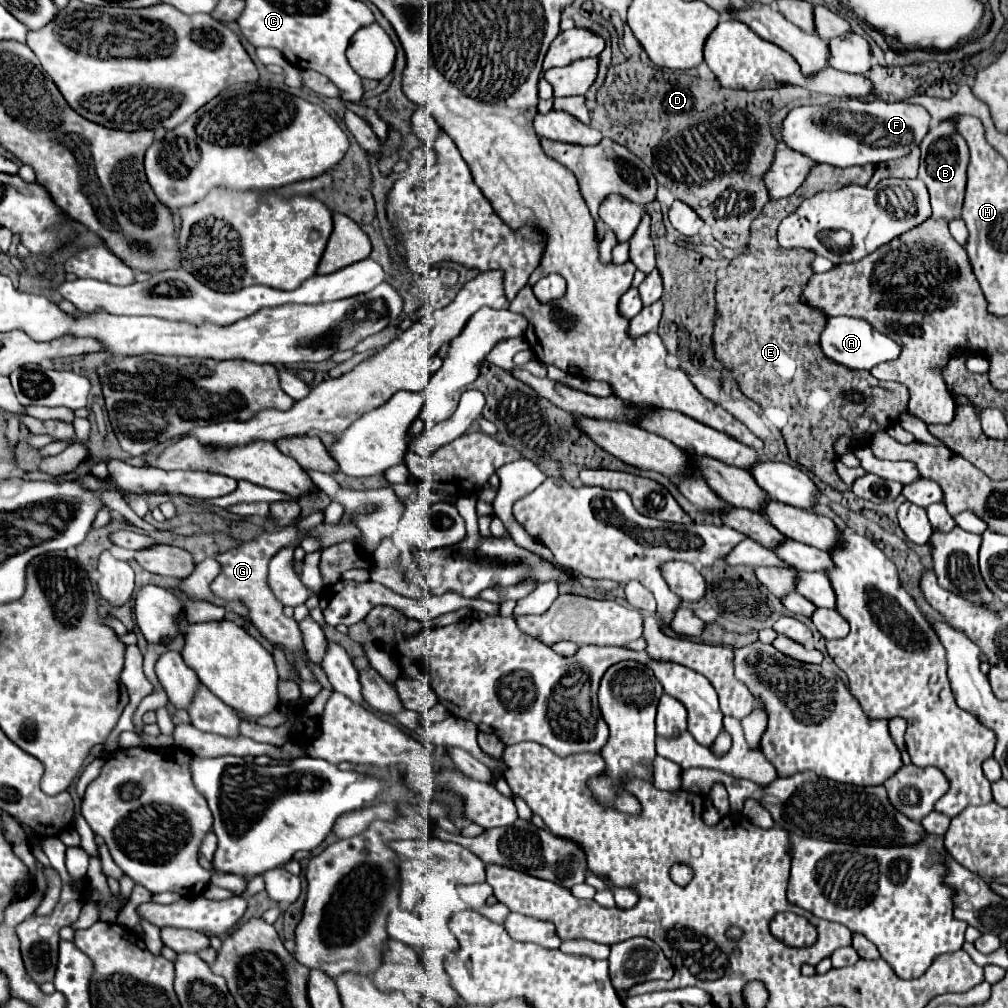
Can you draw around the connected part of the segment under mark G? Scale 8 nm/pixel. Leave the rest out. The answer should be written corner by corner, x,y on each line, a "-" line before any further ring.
287,526
279,532
263,532
261,536
249,540
249,542
243,542
239,544
237,548
233,550
227,550
223,554
217,556
217,562
221,564
221,572
219,576
213,580
211,588
213,592
219,596
219,598
225,598
225,600
243,600
249,610
251,610
251,622
253,626
261,632
263,638
271,640
271,644
279,644
283,648
289,648
295,658
297,658
297,670
301,674
303,680
315,680
315,676
311,674
311,670
305,666
305,662
301,660
299,656
299,648
303,646
303,640
301,640
301,632
299,632
299,626
295,620
283,620
283,604
279,604
279,600
275,598
275,594
271,592
269,584
267,584
267,566
269,566
269,560
281,550
281,548
287,548
287,546
299,546
303,542
305,536
301,536
299,528
297,526

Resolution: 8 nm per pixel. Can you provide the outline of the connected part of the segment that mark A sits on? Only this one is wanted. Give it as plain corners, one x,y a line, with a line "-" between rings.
835,316
827,318
827,324
821,332
821,350
827,358
831,358
837,364
843,364
849,370
871,370
873,366
895,360
899,356
899,344
885,334
873,330
867,322
849,318
849,316

